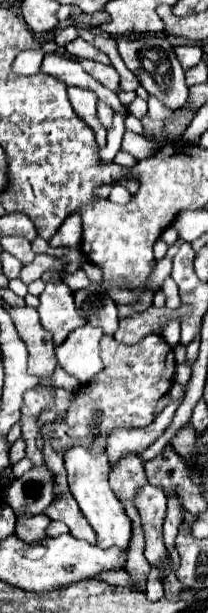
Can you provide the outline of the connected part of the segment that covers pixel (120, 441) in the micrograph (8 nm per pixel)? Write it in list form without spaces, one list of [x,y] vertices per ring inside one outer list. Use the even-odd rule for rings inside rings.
[[[172,401],[160,415],[156,415],[154,423],[142,429],[116,429],[108,437],[108,461],[114,465],[120,457],[126,455],[140,455],[144,449],[148,449],[172,423],[174,413],[178,409],[180,401]]]

